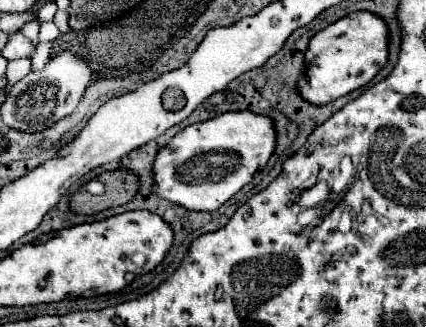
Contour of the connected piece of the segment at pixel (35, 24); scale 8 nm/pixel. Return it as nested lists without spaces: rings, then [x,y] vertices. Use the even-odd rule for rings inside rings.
[[[33,18],[31,22],[27,22],[27,24],[23,24],[21,28],[19,28],[19,32],[23,34],[23,36],[27,36],[27,38],[31,38],[33,42],[37,42],[37,32],[39,32],[39,20],[37,18]]]

